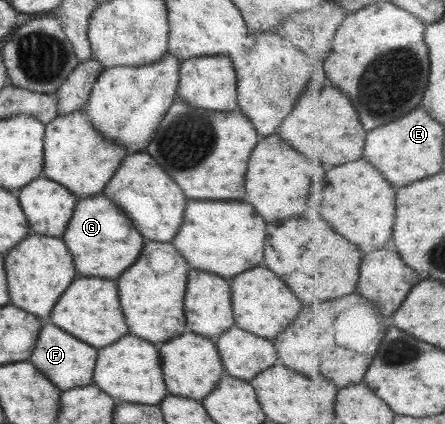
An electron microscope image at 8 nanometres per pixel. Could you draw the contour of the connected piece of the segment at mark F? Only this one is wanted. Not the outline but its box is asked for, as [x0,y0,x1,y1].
[28,321,95,391]

